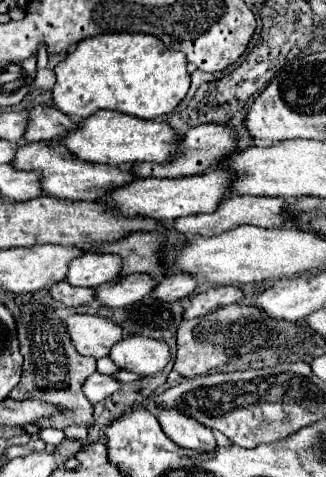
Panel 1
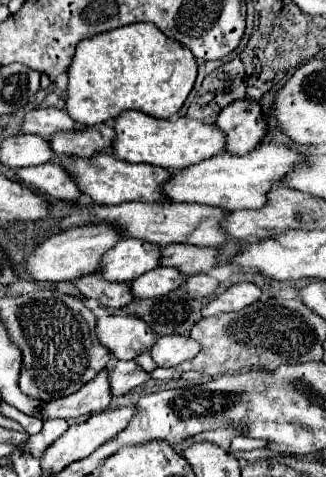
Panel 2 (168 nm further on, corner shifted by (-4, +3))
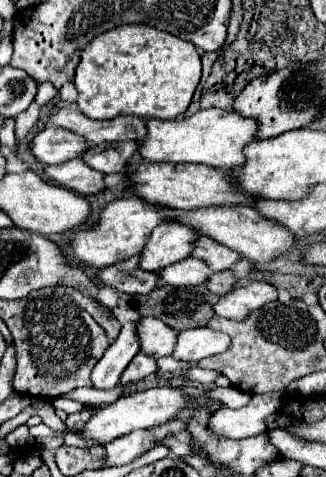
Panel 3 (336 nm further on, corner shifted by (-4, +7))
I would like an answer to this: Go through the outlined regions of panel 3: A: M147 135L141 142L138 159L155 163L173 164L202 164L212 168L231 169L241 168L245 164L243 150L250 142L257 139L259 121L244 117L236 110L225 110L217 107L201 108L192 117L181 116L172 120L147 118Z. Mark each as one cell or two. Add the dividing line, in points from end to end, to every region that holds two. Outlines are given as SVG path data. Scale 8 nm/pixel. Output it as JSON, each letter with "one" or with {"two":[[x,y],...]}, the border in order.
{"A":"one"}

